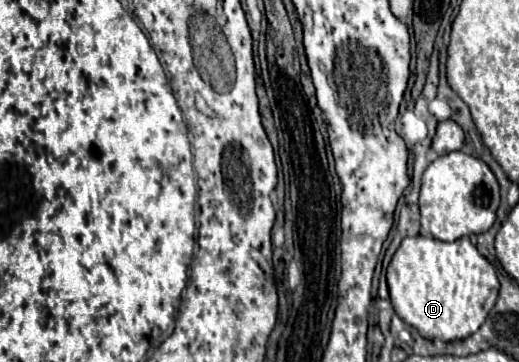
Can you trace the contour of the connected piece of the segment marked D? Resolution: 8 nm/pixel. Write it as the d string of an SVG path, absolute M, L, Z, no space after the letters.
M422 235L404 237L386 269L386 277L388 277L390 299L396 313L408 325L416 327L424 339L440 339L440 341L466 339L472 333L476 333L484 323L488 311L494 307L500 289L494 267L478 253L478 249L470 243L468 237L462 237L452 243L444 243L434 237L422 237Z

